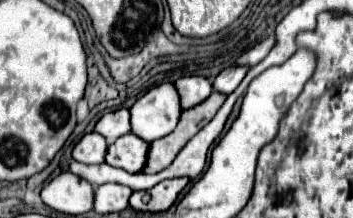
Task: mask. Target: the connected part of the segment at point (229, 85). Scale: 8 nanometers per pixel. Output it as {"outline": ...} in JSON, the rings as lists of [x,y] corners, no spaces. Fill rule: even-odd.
{"outline":[[[227,67],[227,69],[223,69],[213,81],[213,89],[219,93],[225,93],[225,95],[233,93],[237,89],[237,85],[241,83],[241,79],[245,77],[247,69],[249,67]]]}

